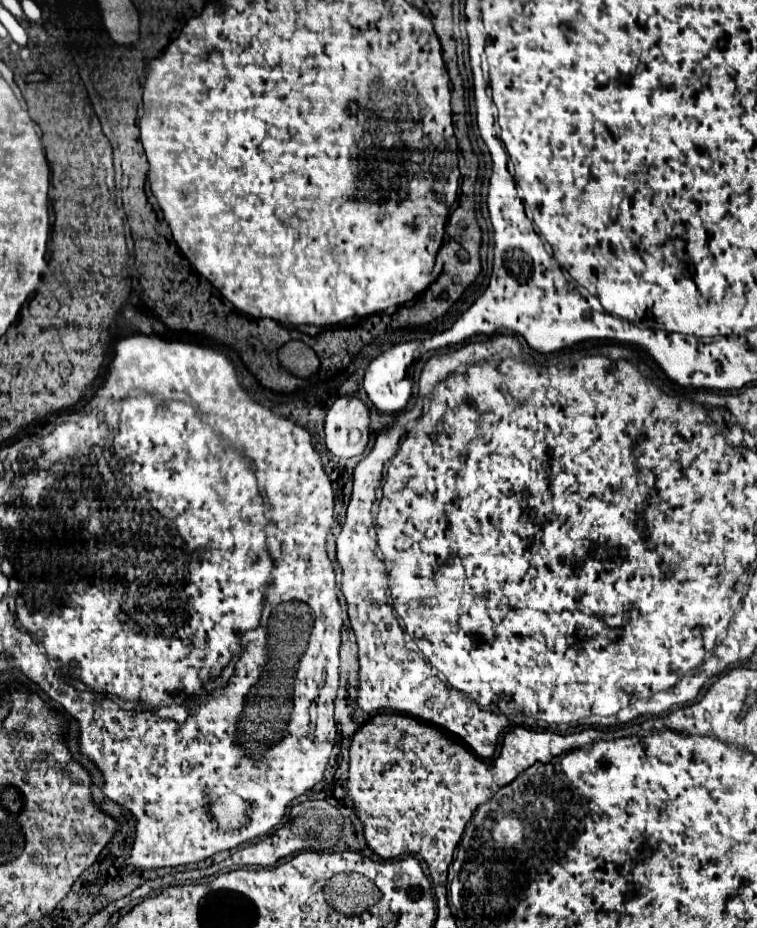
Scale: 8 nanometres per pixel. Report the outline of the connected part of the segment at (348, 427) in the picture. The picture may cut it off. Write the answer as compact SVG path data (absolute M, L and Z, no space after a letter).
M340 397L326 415L324 441L332 455L362 455L368 445L370 411L356 397Z

